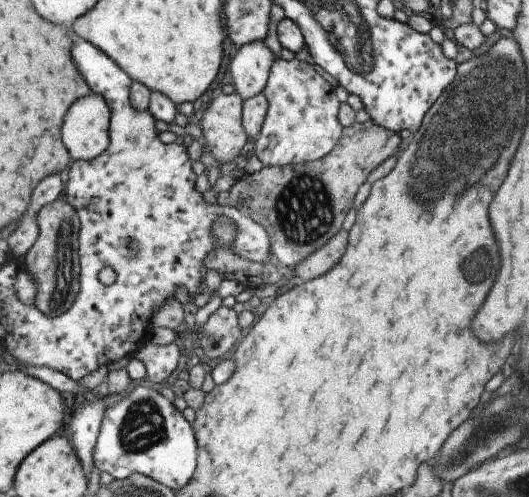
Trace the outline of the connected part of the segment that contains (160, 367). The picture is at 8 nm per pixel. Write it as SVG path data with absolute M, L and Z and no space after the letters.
M146 342L134 356L138 358L145 367L145 378L150 383L162 386L168 379L168 375L174 371L182 352L171 343L165 346L154 346Z

